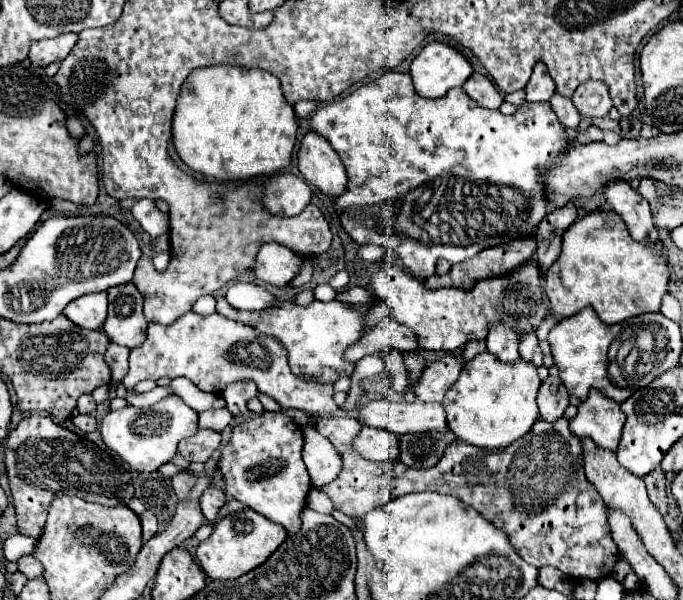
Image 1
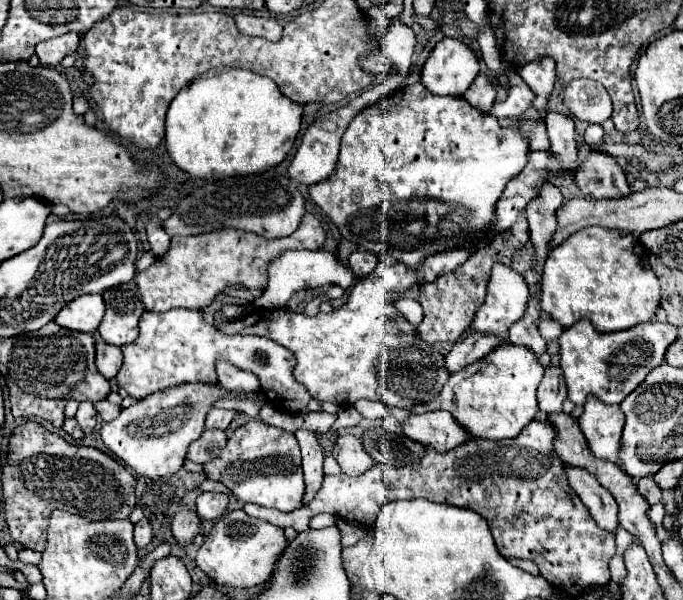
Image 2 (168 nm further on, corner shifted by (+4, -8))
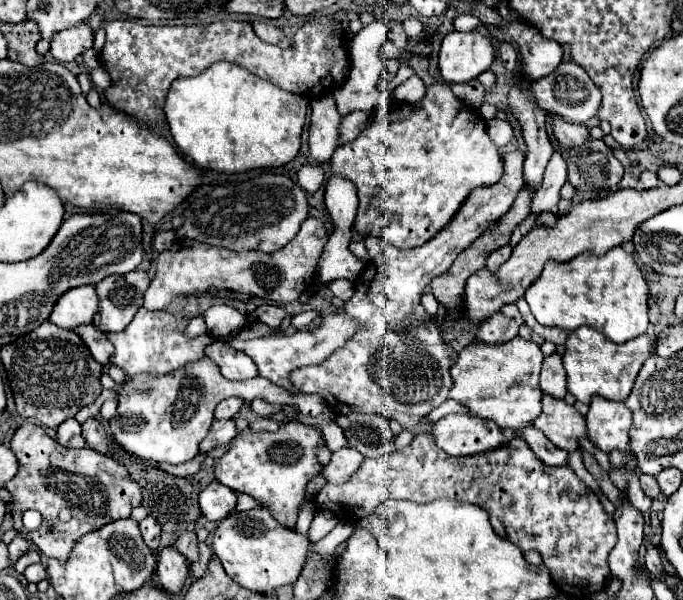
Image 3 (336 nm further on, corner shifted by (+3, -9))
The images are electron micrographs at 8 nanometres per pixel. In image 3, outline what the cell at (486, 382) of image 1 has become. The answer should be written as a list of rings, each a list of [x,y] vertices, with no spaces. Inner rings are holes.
[[[520,336],[502,344],[472,342],[458,354],[458,360],[450,368],[454,380],[450,398],[466,404],[474,416],[490,418],[504,430],[518,430],[532,424],[542,412],[542,390],[538,386],[542,360],[540,346]]]

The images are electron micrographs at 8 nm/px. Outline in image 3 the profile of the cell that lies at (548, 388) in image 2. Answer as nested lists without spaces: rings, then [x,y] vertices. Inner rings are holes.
[[[558,352],[544,358],[542,372],[540,372],[540,388],[544,394],[550,394],[554,398],[564,398],[566,374],[564,374],[564,366],[562,366],[562,356]]]

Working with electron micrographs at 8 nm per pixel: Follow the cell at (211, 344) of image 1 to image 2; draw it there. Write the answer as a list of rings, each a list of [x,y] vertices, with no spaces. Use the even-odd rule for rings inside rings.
[[[173,309],[167,313],[145,311],[139,319],[139,337],[123,349],[123,367],[117,373],[117,383],[129,395],[145,399],[149,393],[163,391],[183,383],[217,383],[217,361],[225,361],[241,371],[255,373],[261,381],[261,393],[271,407],[291,415],[309,413],[309,393],[291,375],[293,355],[283,345],[257,335],[227,335],[203,321],[201,311]]]

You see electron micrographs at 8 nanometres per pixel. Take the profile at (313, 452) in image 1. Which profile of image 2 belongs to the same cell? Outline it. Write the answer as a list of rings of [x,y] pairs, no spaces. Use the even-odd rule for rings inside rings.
[[[297,429],[295,437],[299,441],[301,447],[301,457],[303,457],[303,473],[305,473],[305,499],[303,501],[311,501],[313,495],[317,493],[317,489],[323,483],[323,451],[321,445],[317,441],[317,435],[313,431],[307,429]]]

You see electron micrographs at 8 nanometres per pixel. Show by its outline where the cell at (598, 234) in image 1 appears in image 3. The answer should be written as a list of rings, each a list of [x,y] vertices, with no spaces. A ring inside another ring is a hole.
[[[622,246],[608,250],[604,256],[582,252],[562,266],[546,264],[546,270],[526,290],[526,302],[534,318],[544,326],[556,326],[572,332],[580,326],[592,326],[620,344],[642,336],[648,328],[648,286],[632,254]]]

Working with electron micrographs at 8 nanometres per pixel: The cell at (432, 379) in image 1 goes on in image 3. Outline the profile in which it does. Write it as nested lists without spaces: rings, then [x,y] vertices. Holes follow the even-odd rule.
[[[506,304],[502,310],[494,312],[486,322],[478,326],[478,336],[476,342],[488,342],[488,344],[498,344],[498,342],[508,342],[514,336],[518,336],[518,328],[524,324],[524,318],[518,310],[516,304]]]

